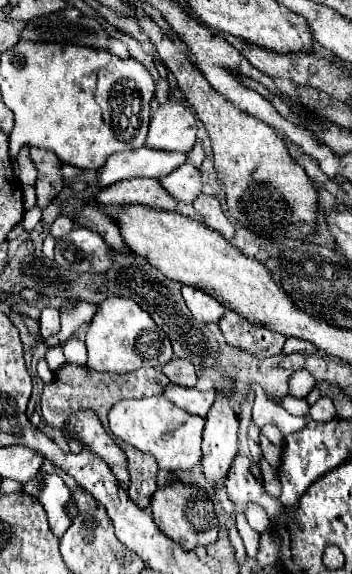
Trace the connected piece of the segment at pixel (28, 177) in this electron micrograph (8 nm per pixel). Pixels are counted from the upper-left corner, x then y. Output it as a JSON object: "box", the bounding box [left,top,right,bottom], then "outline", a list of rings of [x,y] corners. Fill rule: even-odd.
{"box":[16,147,36,185],"outline":[[[26,147],[20,149],[16,161],[18,161],[18,167],[20,167],[20,177],[18,177],[20,183],[22,185],[34,185],[36,183],[36,167],[32,165],[32,161],[26,155]]]}

